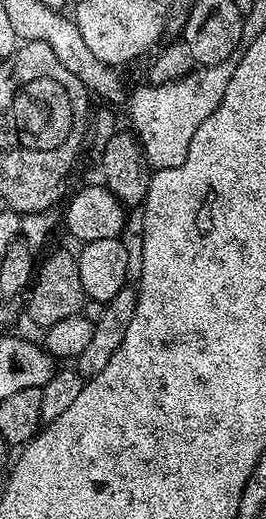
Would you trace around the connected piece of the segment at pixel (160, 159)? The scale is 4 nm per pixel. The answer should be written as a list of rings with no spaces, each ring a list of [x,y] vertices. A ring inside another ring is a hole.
[[[243,49],[234,51],[225,62],[204,65],[192,69],[181,79],[171,83],[145,84],[130,93],[132,129],[137,135],[147,163],[156,171],[165,168],[179,168],[185,162],[189,144],[197,127],[220,105],[233,73],[244,57]]]

